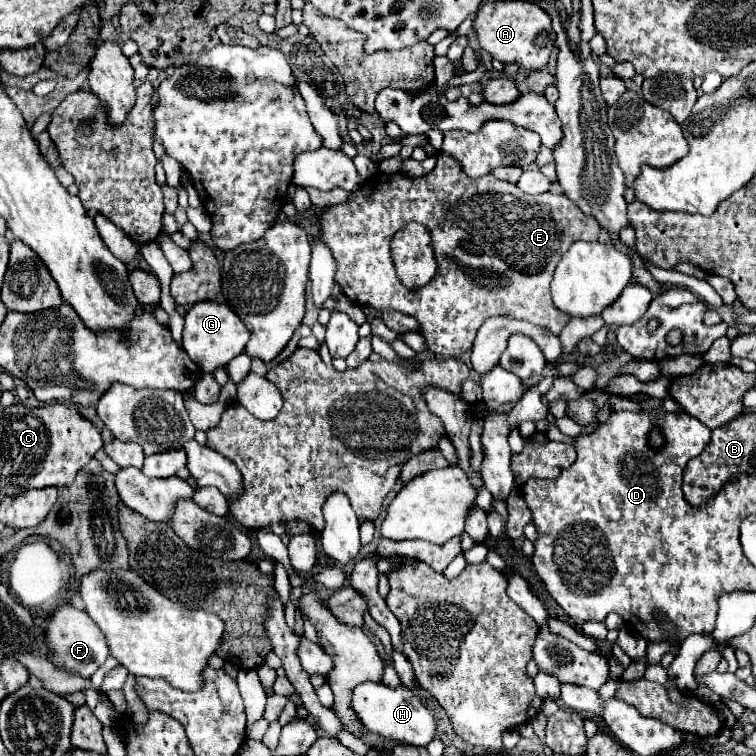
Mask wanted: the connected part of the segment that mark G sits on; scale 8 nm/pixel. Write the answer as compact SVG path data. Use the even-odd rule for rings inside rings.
M213 300L193 304L185 314L185 328L183 328L183 348L191 356L195 364L203 372L213 372L219 366L225 366L235 356L239 356L249 342L249 330L239 320L239 316L227 306Z

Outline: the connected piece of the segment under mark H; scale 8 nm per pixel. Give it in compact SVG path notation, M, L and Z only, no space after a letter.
M363 682L353 692L355 712L363 720L369 732L381 734L395 742L407 742L413 746L427 746L437 734L438 721L433 717L433 712L427 708L409 688L389 688L385 684L371 684Z

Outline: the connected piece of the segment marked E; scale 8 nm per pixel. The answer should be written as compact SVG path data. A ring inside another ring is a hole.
M445 152L437 154L437 166L425 176L411 178L401 172L377 172L365 180L359 190L351 192L347 202L323 206L315 212L319 212L319 240L331 250L337 262L335 280L345 296L355 304L369 304L377 310L393 308L415 316L421 324L419 332L425 336L429 350L455 358L473 346L473 338L479 326L493 316L525 320L535 326L543 326L553 334L559 334L571 316L553 304L549 290L553 270L563 252L569 250L575 240L597 240L597 234L601 230L597 220L593 216L585 216L563 192L527 196L525 192L519 192L515 184L501 182L491 174L469 178L463 172L459 160ZM409 220L421 222L431 230L435 258L439 264L435 280L415 292L409 292L403 288L403 284L399 284L389 252L393 234Z

